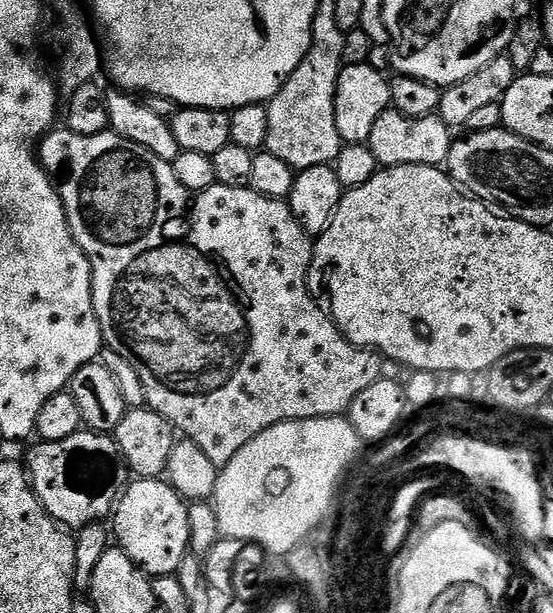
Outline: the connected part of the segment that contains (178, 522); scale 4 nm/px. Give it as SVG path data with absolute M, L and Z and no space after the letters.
M138 478L122 491L118 505L113 511L113 537L118 537L117 545L147 574L177 575L180 564L191 553L189 508L191 509L187 499L177 494L169 481Z

